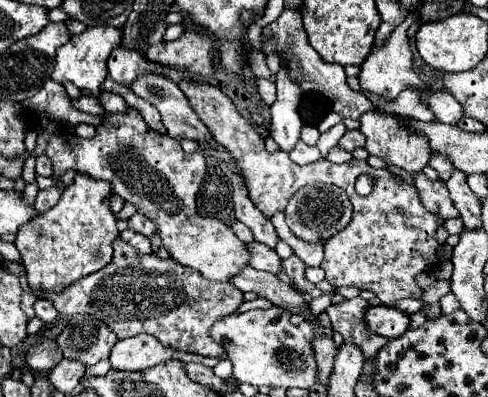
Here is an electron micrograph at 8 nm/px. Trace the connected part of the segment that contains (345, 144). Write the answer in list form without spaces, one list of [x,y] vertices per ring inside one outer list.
[[[347,130],[339,140],[339,148],[347,152],[353,152],[355,148],[363,148],[363,146],[365,146],[365,136],[360,130]]]

